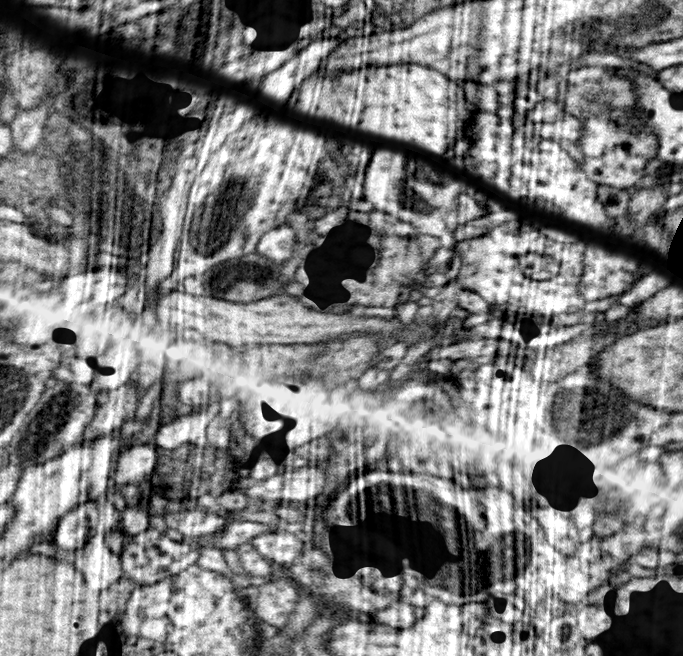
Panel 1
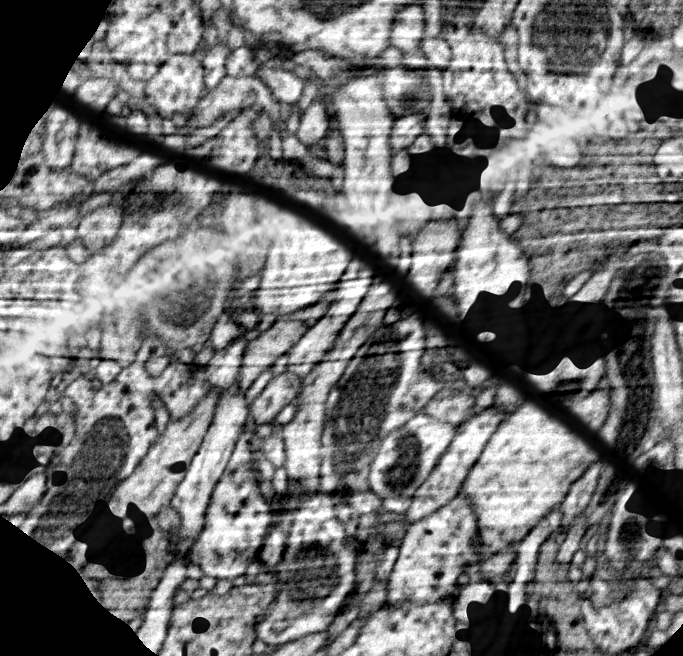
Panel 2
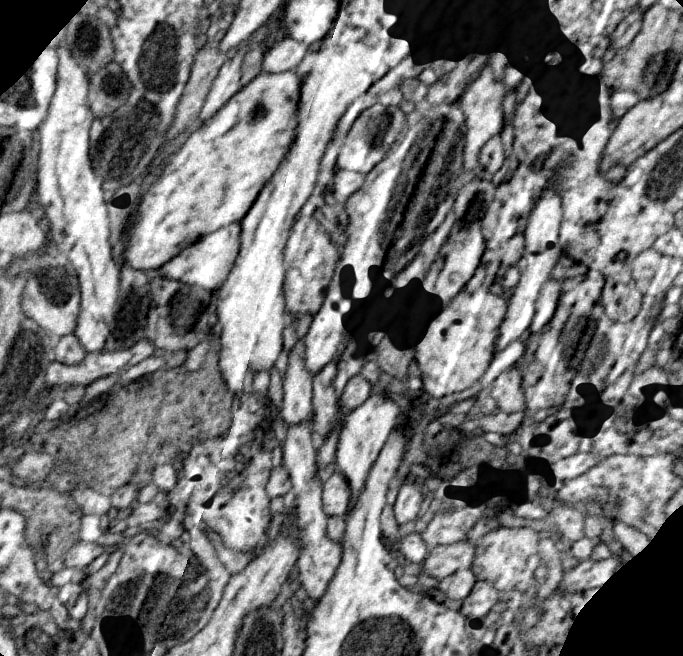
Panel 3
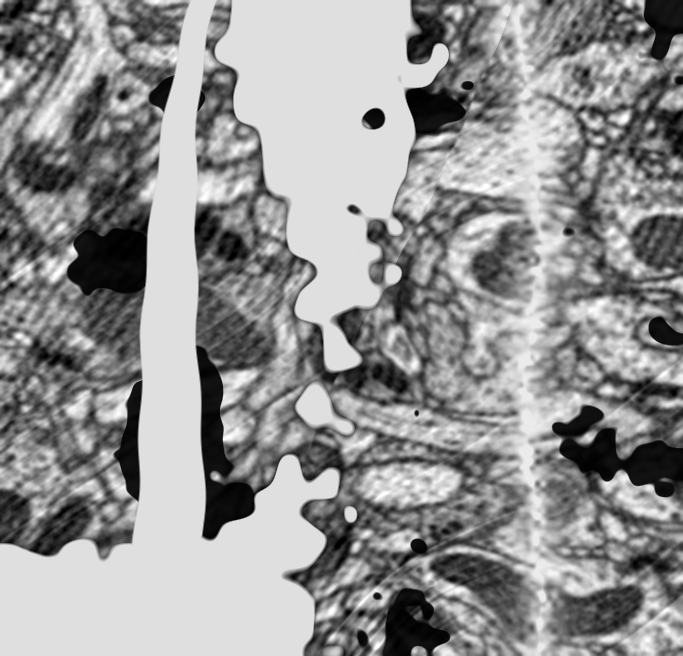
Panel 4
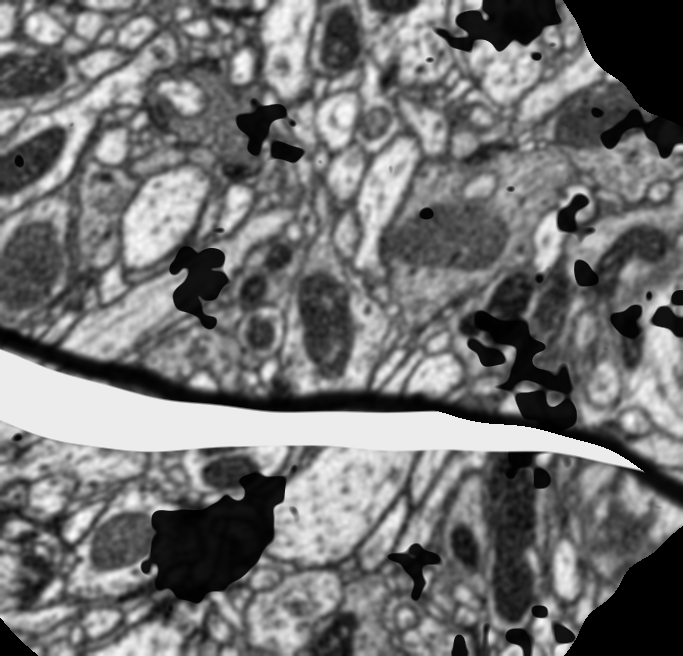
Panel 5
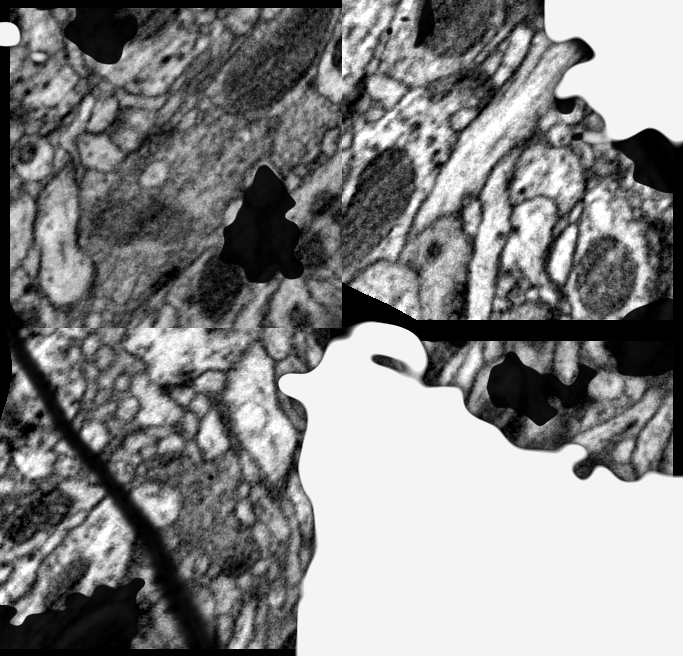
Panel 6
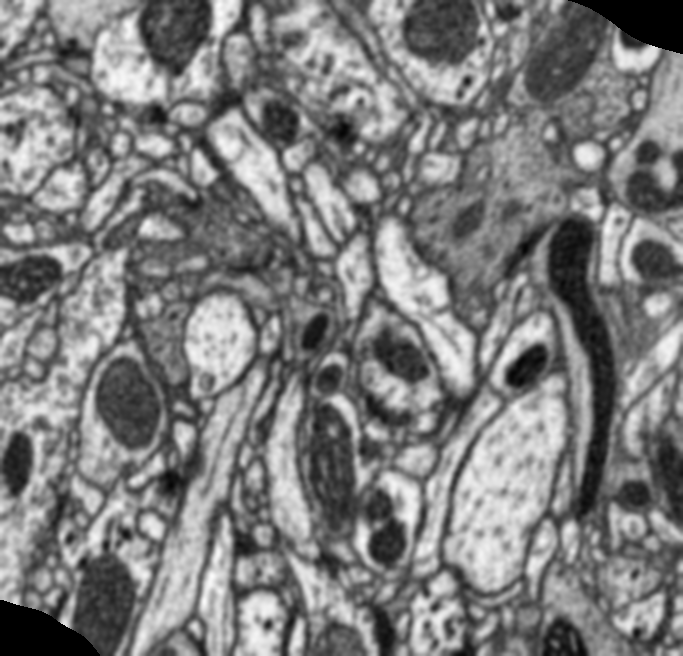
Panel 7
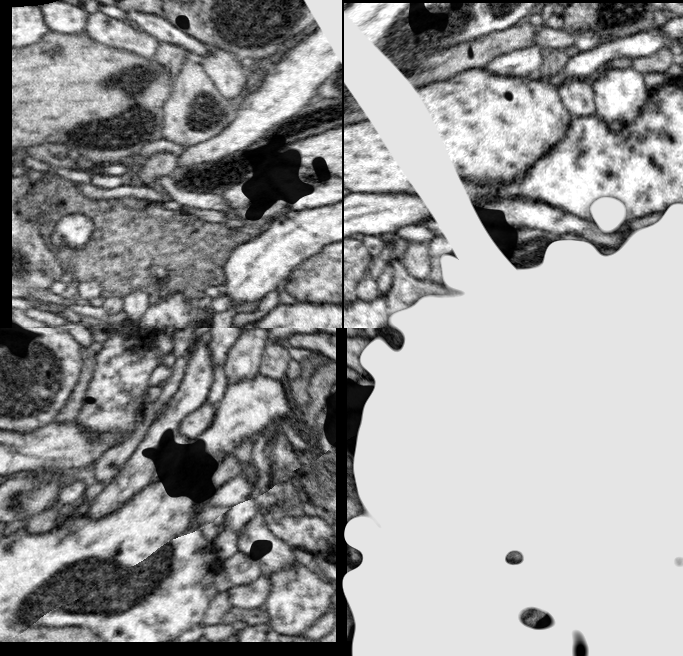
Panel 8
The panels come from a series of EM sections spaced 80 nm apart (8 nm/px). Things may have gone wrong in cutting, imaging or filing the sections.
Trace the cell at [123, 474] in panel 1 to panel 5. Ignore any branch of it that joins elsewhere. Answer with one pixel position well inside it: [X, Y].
[242, 65]

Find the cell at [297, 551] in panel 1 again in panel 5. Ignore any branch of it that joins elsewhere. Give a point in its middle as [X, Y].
[91, 66]

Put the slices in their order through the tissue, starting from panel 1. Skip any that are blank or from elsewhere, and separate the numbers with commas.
1, 4, 5, 6, 7, 2, 8, 3

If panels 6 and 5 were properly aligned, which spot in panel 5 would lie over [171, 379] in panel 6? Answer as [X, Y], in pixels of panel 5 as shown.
[224, 8]

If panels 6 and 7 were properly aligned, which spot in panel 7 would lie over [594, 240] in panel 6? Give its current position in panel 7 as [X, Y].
[324, 623]

